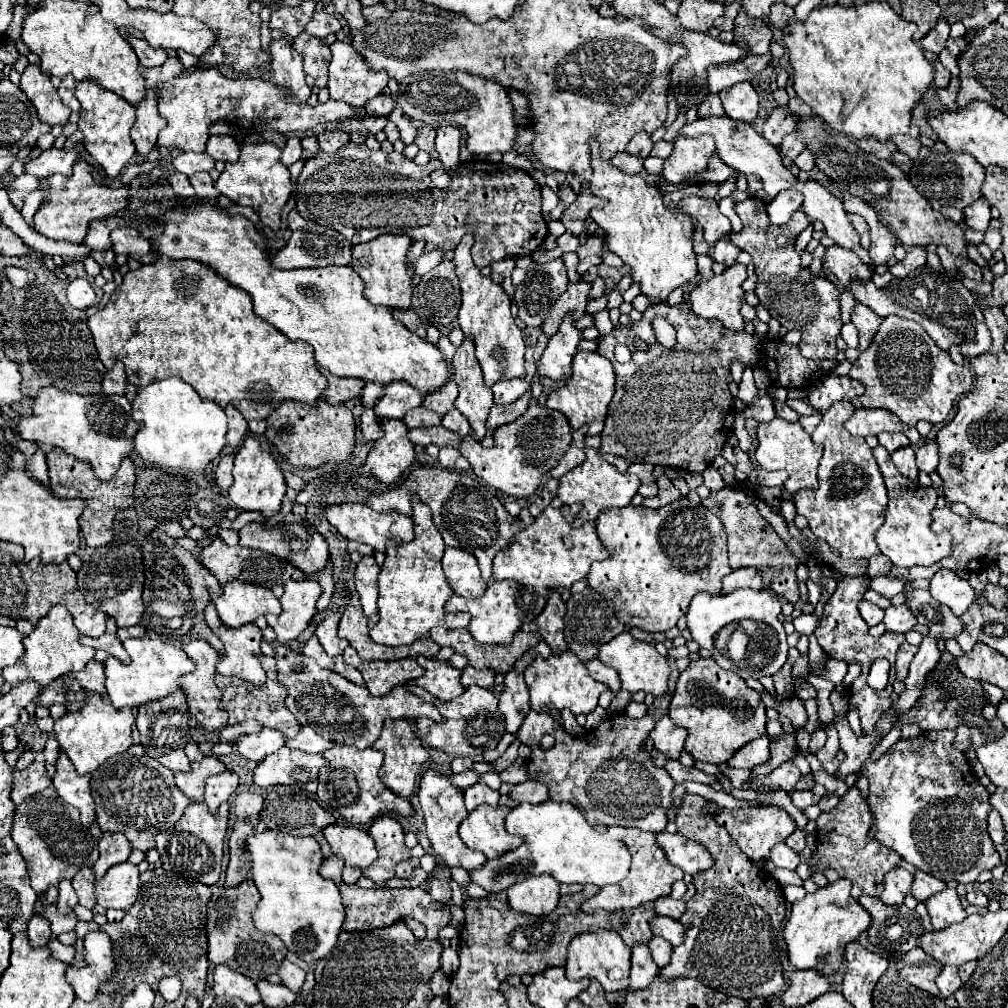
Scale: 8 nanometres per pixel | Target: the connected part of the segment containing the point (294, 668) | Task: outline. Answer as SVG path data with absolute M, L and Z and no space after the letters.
M274 645L276 663L278 663L278 679L288 689L286 707L294 713L294 717L312 727L322 739L334 741L336 745L368 749L380 737L384 721L390 719L418 719L428 717L436 723L442 723L442 715L436 707L424 703L420 697L410 693L404 685L394 687L392 693L374 697L366 687L358 687L348 683L344 677L334 675L332 671L320 667L314 659L308 659L302 653L296 653L284 645Z

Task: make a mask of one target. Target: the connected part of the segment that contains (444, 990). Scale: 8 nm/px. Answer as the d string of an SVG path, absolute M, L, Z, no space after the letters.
M438 969L432 975L432 993L438 997L446 997L448 995L448 987L450 987L450 977L441 969Z

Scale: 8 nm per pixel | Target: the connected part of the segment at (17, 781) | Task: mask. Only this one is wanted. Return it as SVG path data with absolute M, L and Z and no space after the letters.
M34 761L30 767L22 771L14 771L14 785L12 785L12 801L20 805L26 797L50 787L52 781L46 775L46 767L40 761Z

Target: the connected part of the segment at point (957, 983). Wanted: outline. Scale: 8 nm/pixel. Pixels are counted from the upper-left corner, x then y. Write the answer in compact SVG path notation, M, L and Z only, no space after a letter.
M944 965L942 973L936 977L936 985L940 989L940 995L944 999L948 999L950 995L954 995L954 991L958 991L962 987L962 981L958 977L958 967L954 965Z

